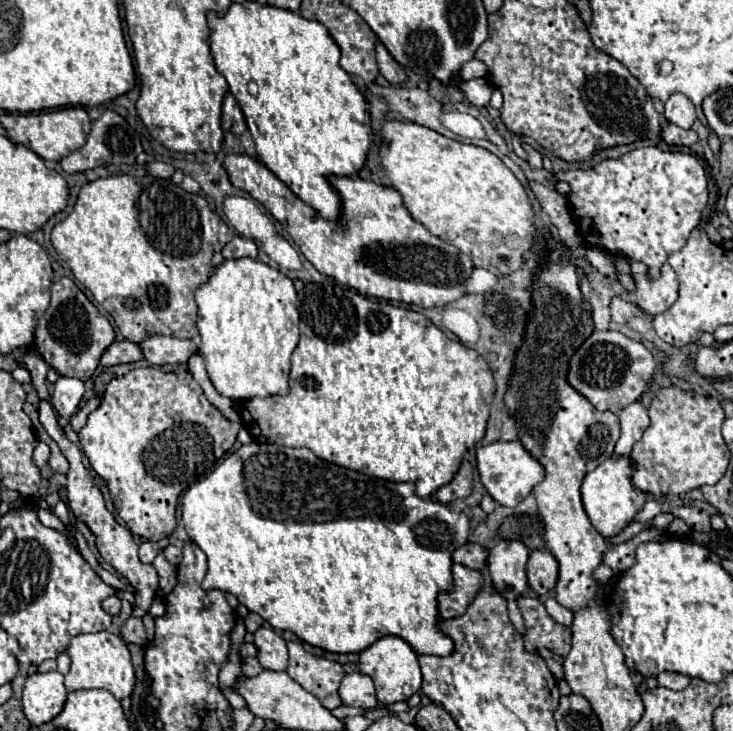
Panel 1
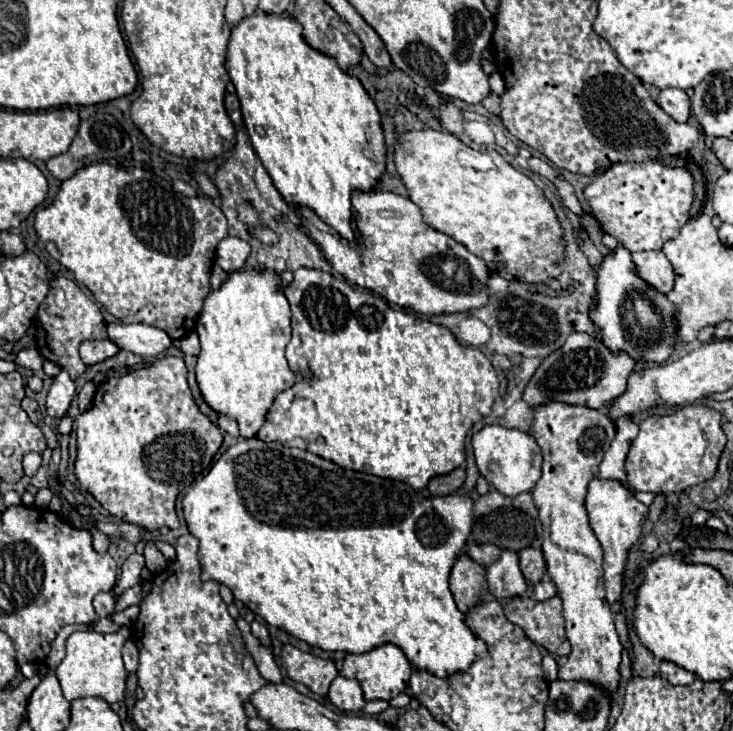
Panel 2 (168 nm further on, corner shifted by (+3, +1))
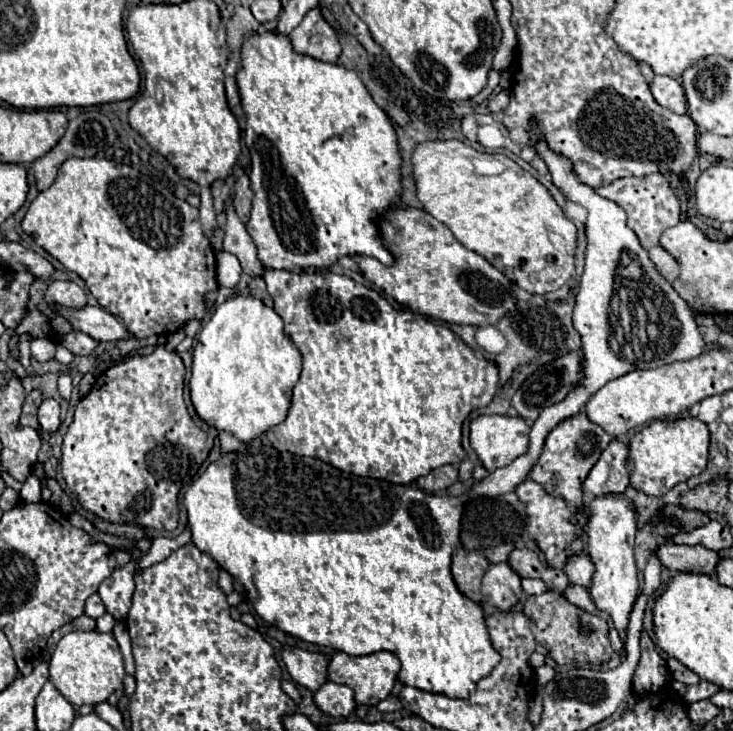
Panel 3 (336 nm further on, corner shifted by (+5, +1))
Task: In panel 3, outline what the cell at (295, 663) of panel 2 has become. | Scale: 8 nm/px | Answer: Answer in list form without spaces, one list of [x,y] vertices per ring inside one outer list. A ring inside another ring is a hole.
[[[286,646],[282,658],[292,680],[310,692],[316,692],[328,680],[328,660],[322,654]]]

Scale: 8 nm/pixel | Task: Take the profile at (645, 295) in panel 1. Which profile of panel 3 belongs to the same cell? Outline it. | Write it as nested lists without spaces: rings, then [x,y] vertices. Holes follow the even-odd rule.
[[[654,246],[648,250],[648,258],[654,262],[656,270],[668,280],[668,282],[674,282],[678,278],[678,262],[662,248],[662,246]]]

